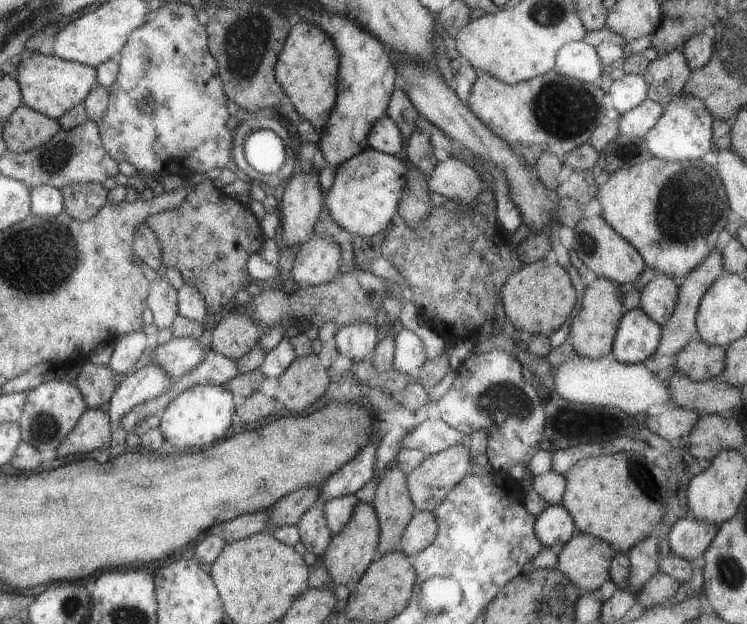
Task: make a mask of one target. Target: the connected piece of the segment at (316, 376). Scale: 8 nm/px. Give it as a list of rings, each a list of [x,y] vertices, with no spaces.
[[[318,356],[297,357],[278,377],[275,401],[281,402],[291,414],[307,412],[328,390],[330,376]]]

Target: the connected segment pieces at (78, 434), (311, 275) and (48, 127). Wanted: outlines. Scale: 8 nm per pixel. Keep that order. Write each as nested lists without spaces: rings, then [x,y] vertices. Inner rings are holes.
[[[88,409],[74,430],[68,432],[68,436],[62,440],[54,455],[60,458],[74,456],[74,454],[88,454],[102,448],[104,444],[111,442],[114,427],[107,412],[100,409]]]
[[[315,234],[301,245],[292,265],[292,276],[301,287],[330,282],[341,272],[341,248],[332,239],[327,234]]]
[[[21,105],[3,124],[3,140],[7,150],[26,153],[49,142],[61,128],[57,120],[42,116]]]

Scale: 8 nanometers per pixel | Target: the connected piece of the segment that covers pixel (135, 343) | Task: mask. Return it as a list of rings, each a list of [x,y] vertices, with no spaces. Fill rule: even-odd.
[[[138,330],[138,332],[128,332],[121,339],[115,340],[116,348],[114,348],[112,358],[110,358],[110,362],[107,365],[112,370],[112,373],[114,375],[128,374],[127,372],[141,358],[146,344],[151,339],[147,337],[143,330]]]

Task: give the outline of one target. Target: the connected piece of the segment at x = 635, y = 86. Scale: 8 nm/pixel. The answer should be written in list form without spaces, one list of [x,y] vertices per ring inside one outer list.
[[[625,73],[606,92],[607,104],[620,115],[632,110],[647,98],[647,84],[640,74]]]

